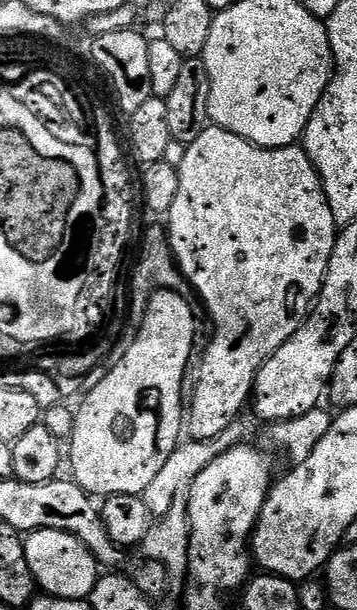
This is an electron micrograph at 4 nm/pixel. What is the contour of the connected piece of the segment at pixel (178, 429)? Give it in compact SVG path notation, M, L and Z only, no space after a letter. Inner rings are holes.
M154 292L149 293L150 301L147 302L146 308L142 312L142 325L138 331L138 340L132 342L132 347L128 349L128 354L124 354L124 358L120 363L115 364L113 370L108 374L108 378L104 378L104 382L100 382L100 386L96 386L90 392L85 393L81 398L82 405L77 405L74 413L74 432L68 437L68 468L72 473L72 479L75 484L79 484L85 492L90 493L95 498L105 498L107 496L119 496L120 494L132 494L133 496L142 496L148 486L152 486L156 474L160 474L164 462L168 462L168 458L175 450L178 449L180 441L184 436L184 411L181 408L181 383L184 380L185 368L192 361L194 352L194 331L197 330L198 324L194 321L194 312L190 309L190 304L178 292Z

